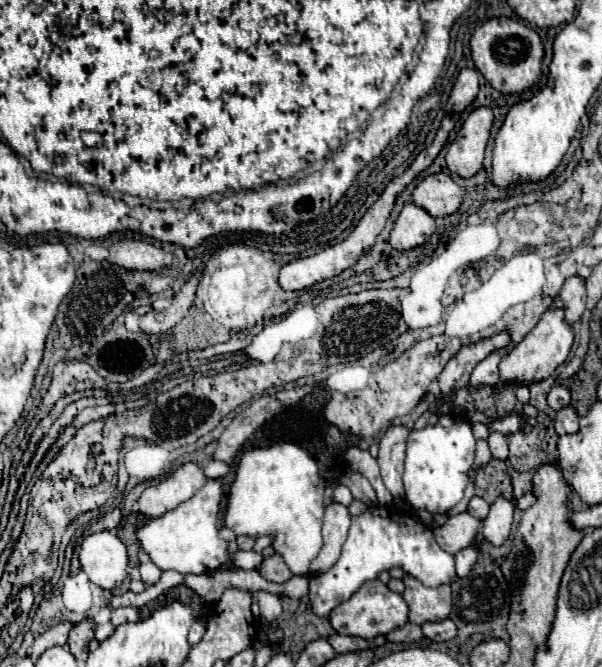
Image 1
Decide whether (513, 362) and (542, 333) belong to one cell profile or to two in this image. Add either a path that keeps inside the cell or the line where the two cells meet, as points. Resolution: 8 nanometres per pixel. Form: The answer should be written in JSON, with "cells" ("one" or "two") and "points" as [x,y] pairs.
{"cells":"one","points":[[533,359]]}

